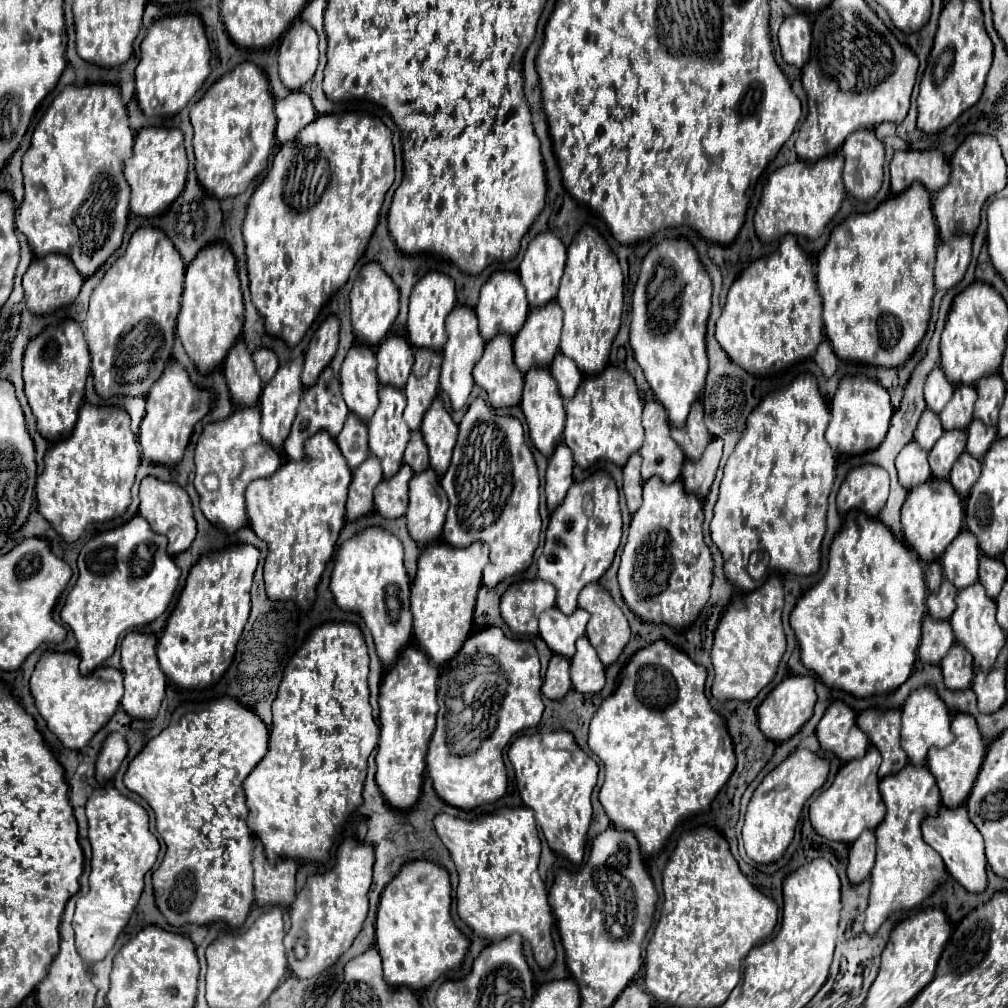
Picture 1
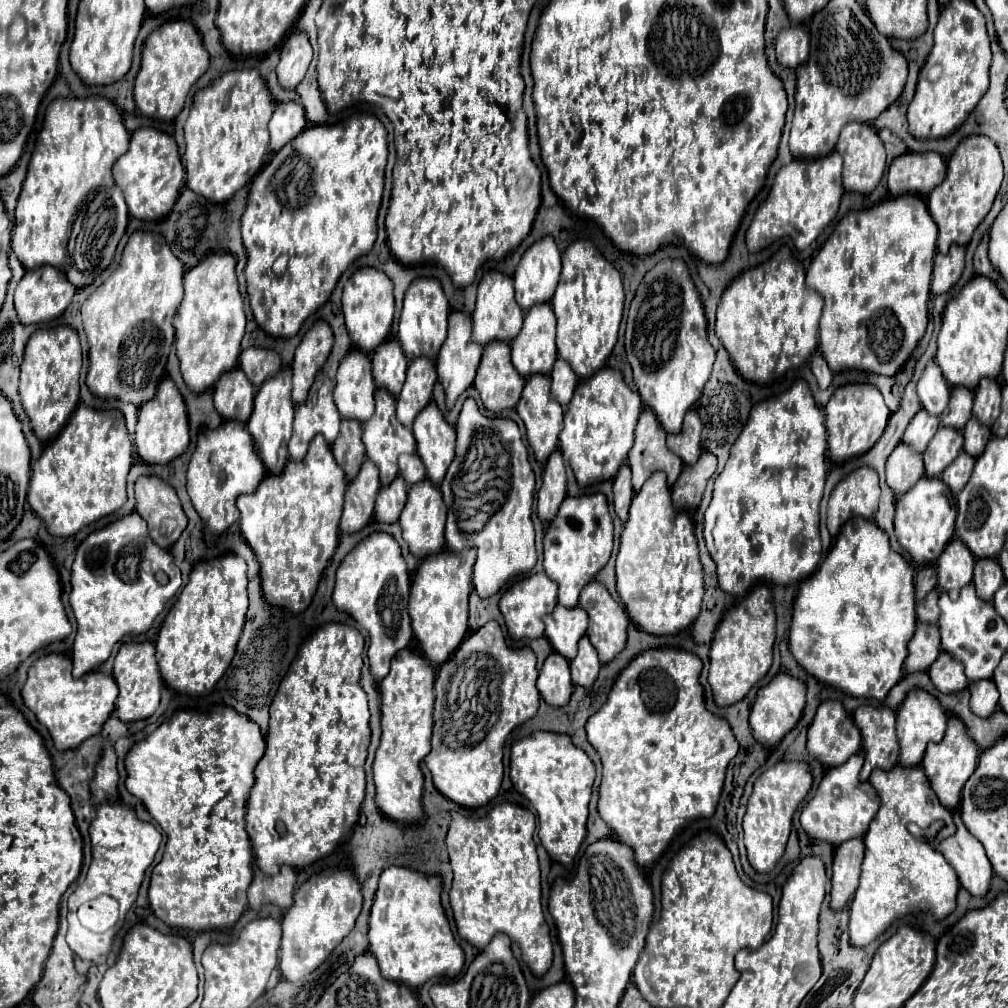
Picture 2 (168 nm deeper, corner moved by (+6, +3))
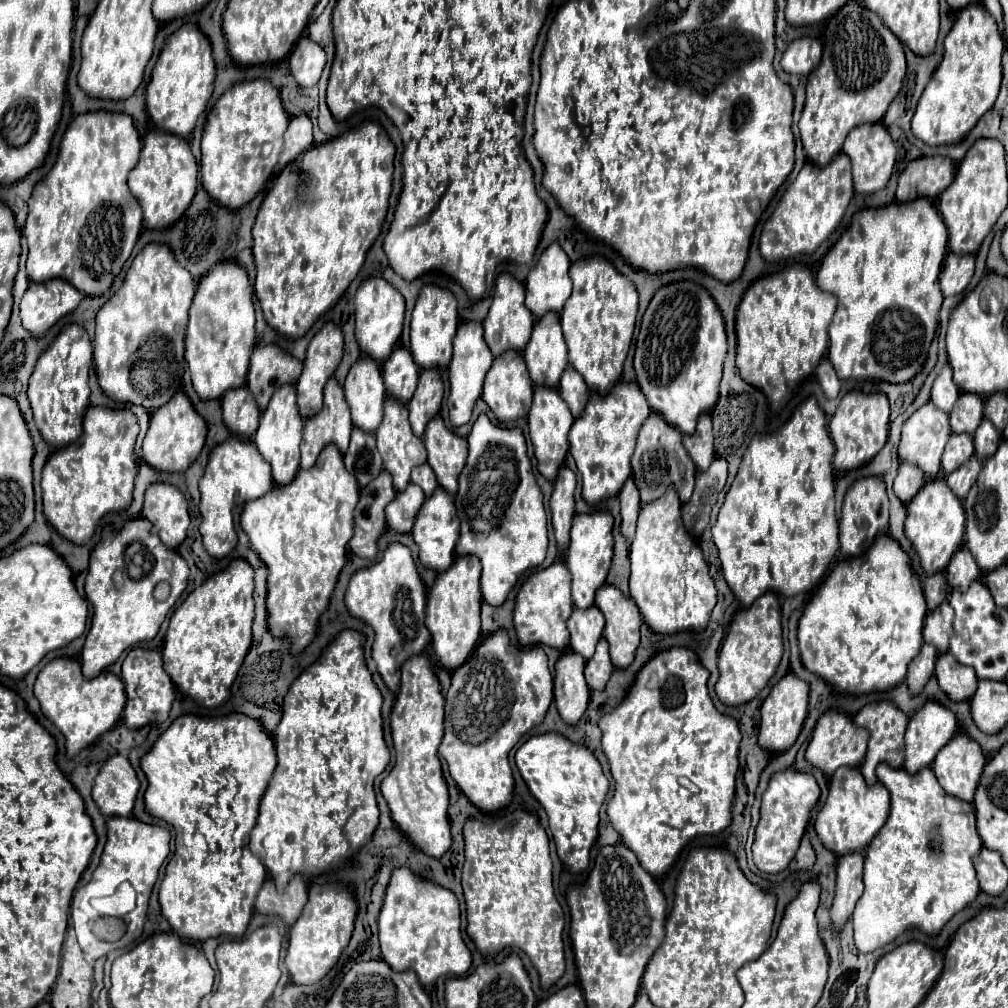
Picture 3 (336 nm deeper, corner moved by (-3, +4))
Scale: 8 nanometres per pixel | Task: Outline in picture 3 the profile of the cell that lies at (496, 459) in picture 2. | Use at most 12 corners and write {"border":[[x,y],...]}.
{"border":[[482,413],[456,509],[500,607],[546,557],[542,491],[520,429]]}

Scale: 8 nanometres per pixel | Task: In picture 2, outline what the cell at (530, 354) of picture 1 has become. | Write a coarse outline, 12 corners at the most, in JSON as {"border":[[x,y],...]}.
{"border":[[551,304],[525,312],[511,340],[515,370],[549,374],[557,358]]}

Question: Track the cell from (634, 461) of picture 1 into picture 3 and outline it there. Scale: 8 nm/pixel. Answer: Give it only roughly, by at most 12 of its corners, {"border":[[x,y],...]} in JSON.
{"border":[[632,479],[624,483],[620,499],[620,531],[632,541],[640,513],[640,497]]}

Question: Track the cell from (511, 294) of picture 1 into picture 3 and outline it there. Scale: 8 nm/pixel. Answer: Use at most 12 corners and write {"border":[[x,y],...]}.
{"border":[[496,279],[484,321],[492,355],[524,351],[534,317],[524,283]]}

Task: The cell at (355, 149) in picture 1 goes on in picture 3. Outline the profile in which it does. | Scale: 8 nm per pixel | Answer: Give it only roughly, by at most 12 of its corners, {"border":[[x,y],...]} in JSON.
{"border":[[374,121],[298,155],[252,229],[264,317],[304,337],[388,213]]}

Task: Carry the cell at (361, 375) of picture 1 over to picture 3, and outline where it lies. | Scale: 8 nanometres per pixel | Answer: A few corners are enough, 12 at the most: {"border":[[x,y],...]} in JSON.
{"border":[[360,357],[344,393],[352,423],[376,431],[386,401],[380,365]]}

